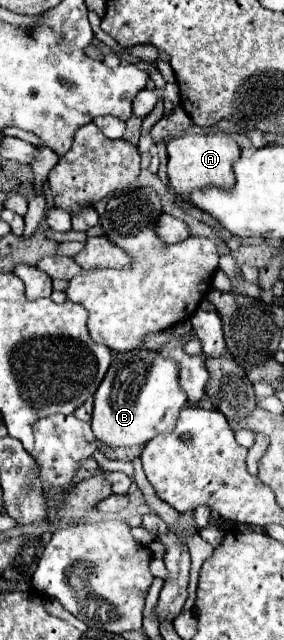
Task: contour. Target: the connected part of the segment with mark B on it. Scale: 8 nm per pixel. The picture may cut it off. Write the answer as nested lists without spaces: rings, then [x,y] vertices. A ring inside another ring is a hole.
[[[138,348],[116,354],[94,394],[92,430],[96,438],[108,446],[136,446],[146,444],[152,436],[170,432],[176,424],[178,412],[188,402],[180,388],[178,374],[178,362],[154,350]]]

